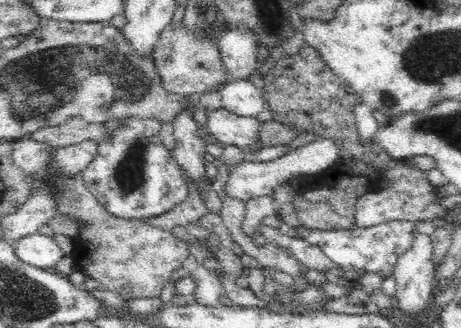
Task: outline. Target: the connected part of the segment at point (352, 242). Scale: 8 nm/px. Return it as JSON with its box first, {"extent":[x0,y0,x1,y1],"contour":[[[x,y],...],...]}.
{"extent":[296,219,420,276],"contour":[[[396,219],[371,228],[355,227],[350,234],[333,234],[307,227],[301,227],[296,232],[310,245],[319,247],[322,253],[340,269],[346,271],[363,269],[364,273],[378,273],[383,276],[390,276],[394,273],[398,259],[403,253],[411,250],[414,240],[420,235],[416,223]]]}

